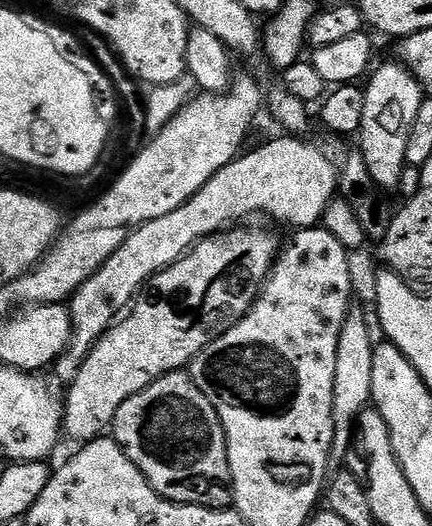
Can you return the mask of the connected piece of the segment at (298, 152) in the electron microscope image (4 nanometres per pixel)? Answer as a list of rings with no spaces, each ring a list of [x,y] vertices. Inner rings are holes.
[[[278,135],[275,141],[270,141],[267,145],[262,145],[259,149],[243,152],[241,155],[229,161],[188,203],[176,207],[176,211],[171,211],[169,215],[163,215],[160,219],[152,219],[148,223],[135,227],[131,233],[120,243],[120,247],[88,279],[68,302],[71,319],[71,339],[70,346],[66,352],[54,362],[52,372],[59,377],[63,383],[74,380],[78,373],[82,361],[90,354],[91,347],[97,343],[104,334],[108,332],[110,326],[115,324],[131,308],[135,297],[142,291],[142,286],[152,280],[160,271],[164,271],[172,263],[176,263],[185,254],[190,252],[199,241],[205,237],[211,237],[214,233],[220,233],[224,229],[237,226],[245,217],[254,217],[257,213],[263,213],[266,217],[271,217],[274,221],[279,221],[282,225],[291,225],[291,230],[312,229],[321,222],[324,211],[328,203],[333,201],[340,189],[340,169],[334,161],[322,149],[317,149],[314,145],[302,141],[298,135]]]

